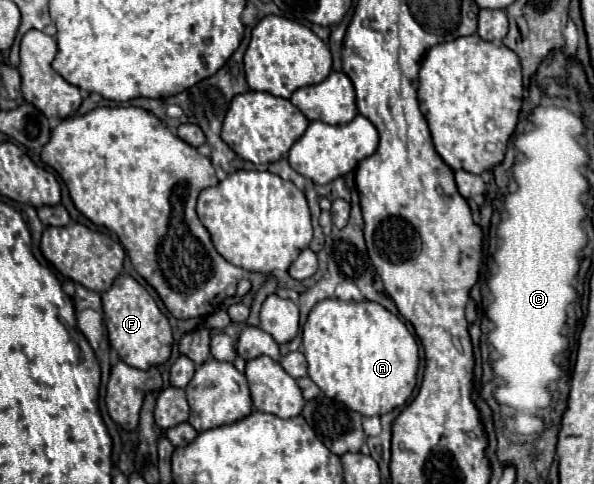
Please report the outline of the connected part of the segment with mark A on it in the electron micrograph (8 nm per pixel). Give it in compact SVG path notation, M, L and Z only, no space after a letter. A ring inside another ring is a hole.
M325 298L317 302L303 324L301 352L309 362L309 378L325 392L325 396L347 404L351 410L363 416L383 416L393 408L403 406L417 384L417 342L407 326L377 302L343 302L337 298Z

